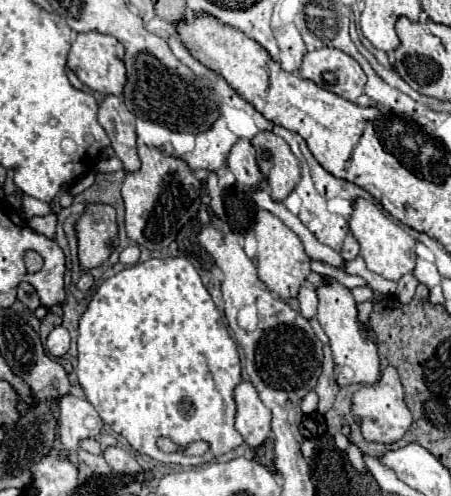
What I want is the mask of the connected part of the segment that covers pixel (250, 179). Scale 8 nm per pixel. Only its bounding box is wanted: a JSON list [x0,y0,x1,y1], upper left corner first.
[227,138,263,188]

